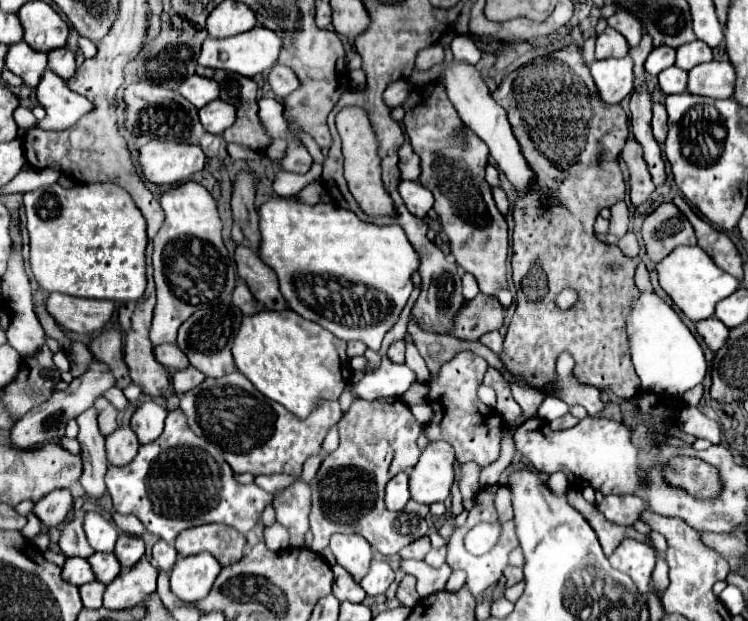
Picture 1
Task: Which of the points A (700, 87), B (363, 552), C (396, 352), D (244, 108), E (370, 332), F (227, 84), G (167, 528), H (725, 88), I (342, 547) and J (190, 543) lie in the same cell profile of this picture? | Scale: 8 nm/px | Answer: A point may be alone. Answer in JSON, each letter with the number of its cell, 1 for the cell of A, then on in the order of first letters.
{"A":1,"B":2,"C":3,"D":4,"E":5,"F":4,"G":6,"H":1,"I":2,"J":7}

